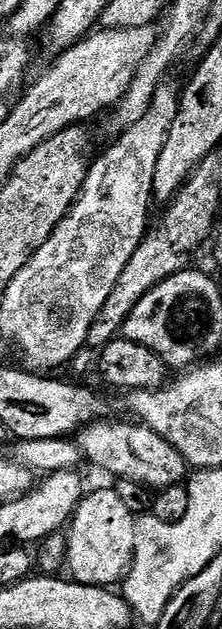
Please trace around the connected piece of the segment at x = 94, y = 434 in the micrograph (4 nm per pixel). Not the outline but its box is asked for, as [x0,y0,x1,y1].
[75,420,187,492]

